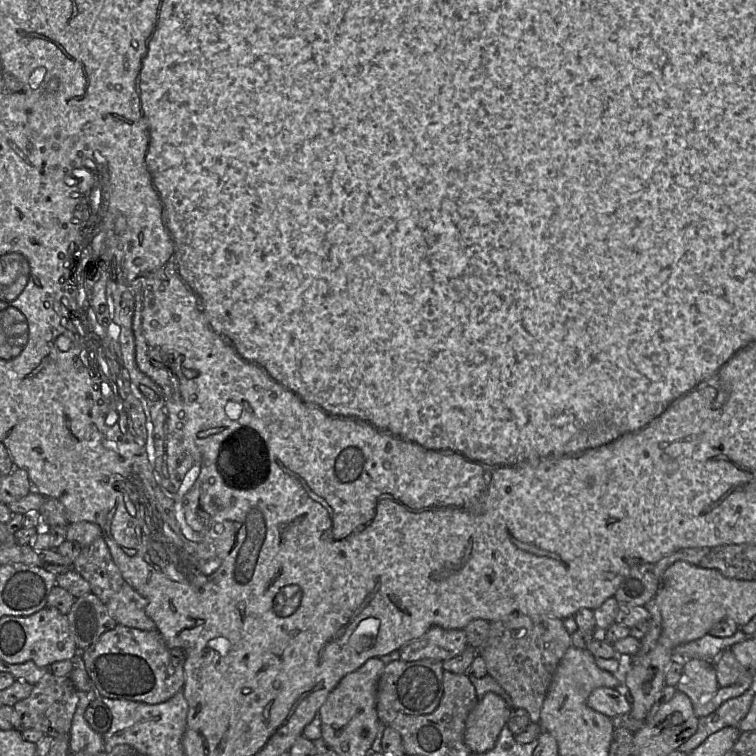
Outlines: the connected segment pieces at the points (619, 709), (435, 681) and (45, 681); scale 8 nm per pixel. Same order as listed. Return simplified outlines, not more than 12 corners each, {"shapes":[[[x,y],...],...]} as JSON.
{"shapes":[[[596,688],[587,705],[612,719],[627,716],[623,688]],[[443,662],[387,664],[376,710],[432,713],[443,695]],[[49,670],[13,706],[14,728],[69,733],[79,691]]]}

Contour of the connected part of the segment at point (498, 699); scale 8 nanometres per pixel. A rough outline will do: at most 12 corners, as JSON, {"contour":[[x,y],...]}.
{"contour":[[488,692],[466,720],[471,754],[491,750],[509,718],[500,695]]}

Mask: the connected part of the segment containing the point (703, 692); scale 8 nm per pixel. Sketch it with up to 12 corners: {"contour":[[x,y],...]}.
{"contour":[[687,659],[675,687],[694,707],[720,688],[714,662]]}

